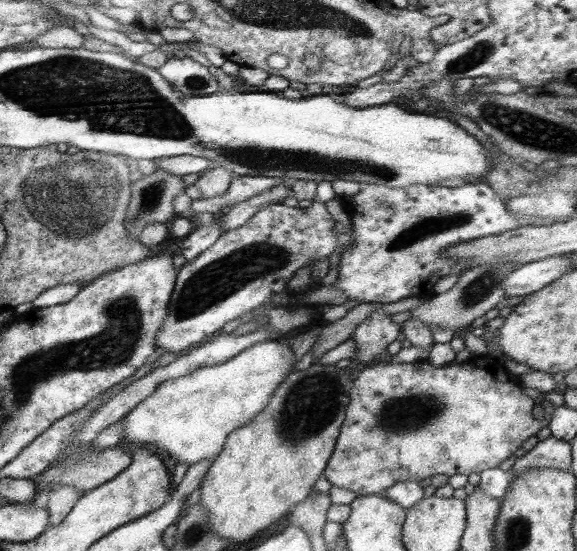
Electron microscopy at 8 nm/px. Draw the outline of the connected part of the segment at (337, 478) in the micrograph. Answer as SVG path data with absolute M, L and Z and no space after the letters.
M488 355L470 358L460 357L451 361L451 363L447 363L447 365L441 366L441 368L431 365L427 360L413 361L411 364L406 364L405 362L403 364L370 363L368 366L360 367L354 377L351 402L347 406L346 417L341 426L340 436L337 438L334 453L328 460L328 465L323 475L325 475L325 478L332 485L347 488L347 490L355 492L357 496L380 495L386 488L398 482L405 482L406 480L413 480L419 483L424 478L429 478L436 474L447 476L466 474L469 476L473 473L483 472L488 468L497 468L503 460L514 456L514 452L518 448L521 448L521 445L525 441L537 436L543 428L548 427L553 411L555 411L555 406L547 401L545 396L542 396L541 403L539 404L543 408L543 416L540 419L535 419L533 409L536 402L533 398L527 396L527 394L523 394L521 379L510 374L498 359Z

